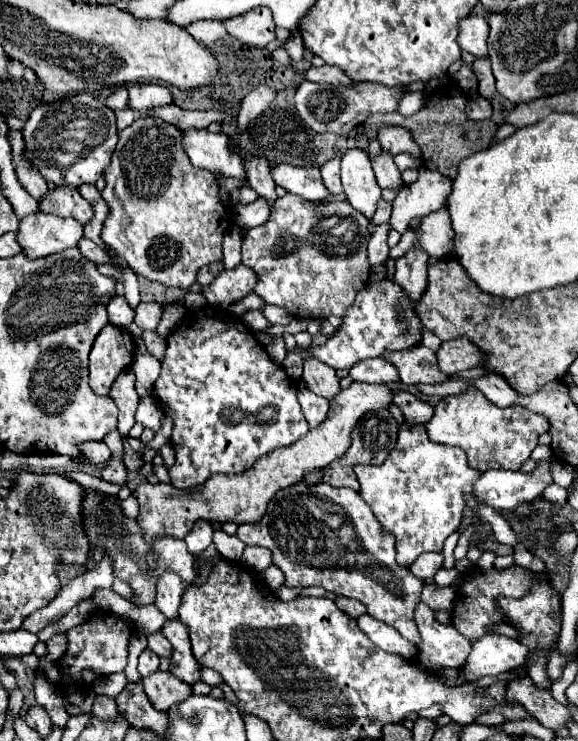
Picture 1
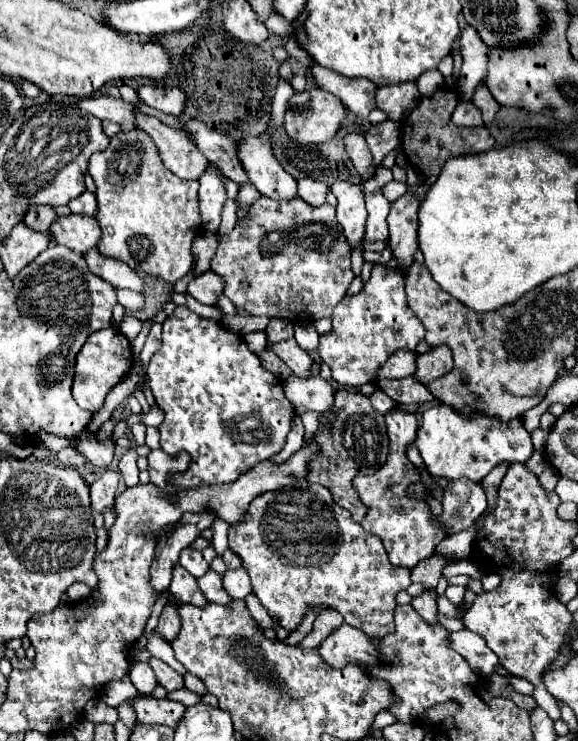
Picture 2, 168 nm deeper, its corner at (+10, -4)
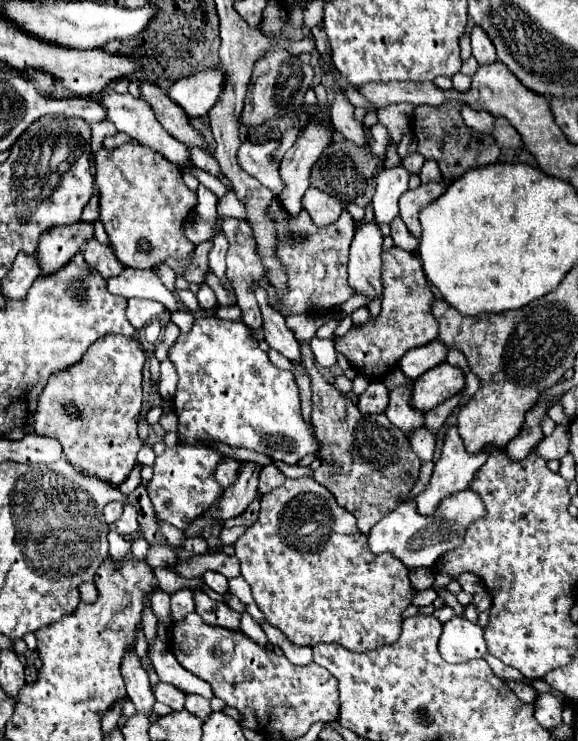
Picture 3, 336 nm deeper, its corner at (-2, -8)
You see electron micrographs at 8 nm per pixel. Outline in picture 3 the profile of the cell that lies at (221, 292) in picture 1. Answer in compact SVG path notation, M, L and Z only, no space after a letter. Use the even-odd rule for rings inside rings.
M200 284L200 292L196 294L196 298L198 298L200 306L206 308L206 310L214 310L214 308L218 306L218 302L216 302L216 294L212 292L212 288L210 288L208 284Z

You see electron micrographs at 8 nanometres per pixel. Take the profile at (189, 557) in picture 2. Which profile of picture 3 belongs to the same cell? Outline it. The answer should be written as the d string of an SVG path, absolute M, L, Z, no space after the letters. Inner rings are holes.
M204 572L204 582L216 592L228 592L228 580L220 572Z

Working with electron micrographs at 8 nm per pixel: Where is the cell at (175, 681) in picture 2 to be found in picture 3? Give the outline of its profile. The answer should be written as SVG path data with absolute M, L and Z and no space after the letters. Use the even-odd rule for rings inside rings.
M186 694L186 704L184 704L184 708L186 708L188 712L196 714L200 720L206 720L208 714L212 712L212 710L210 710L210 702L208 702L206 698L198 696L198 694Z

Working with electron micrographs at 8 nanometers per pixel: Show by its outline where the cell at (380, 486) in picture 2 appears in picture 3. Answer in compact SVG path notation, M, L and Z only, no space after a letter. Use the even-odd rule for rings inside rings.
M396 388L390 392L390 406L386 408L388 420L406 436L424 426L424 412L416 412L416 408L410 404L410 398L412 392L408 392L408 388Z

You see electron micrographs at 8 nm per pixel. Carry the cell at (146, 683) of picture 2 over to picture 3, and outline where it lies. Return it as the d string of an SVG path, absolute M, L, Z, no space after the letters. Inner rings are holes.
M158 682L154 686L154 696L158 702L170 706L172 710L182 710L184 708L184 692L180 692L176 686L166 684L166 682Z

